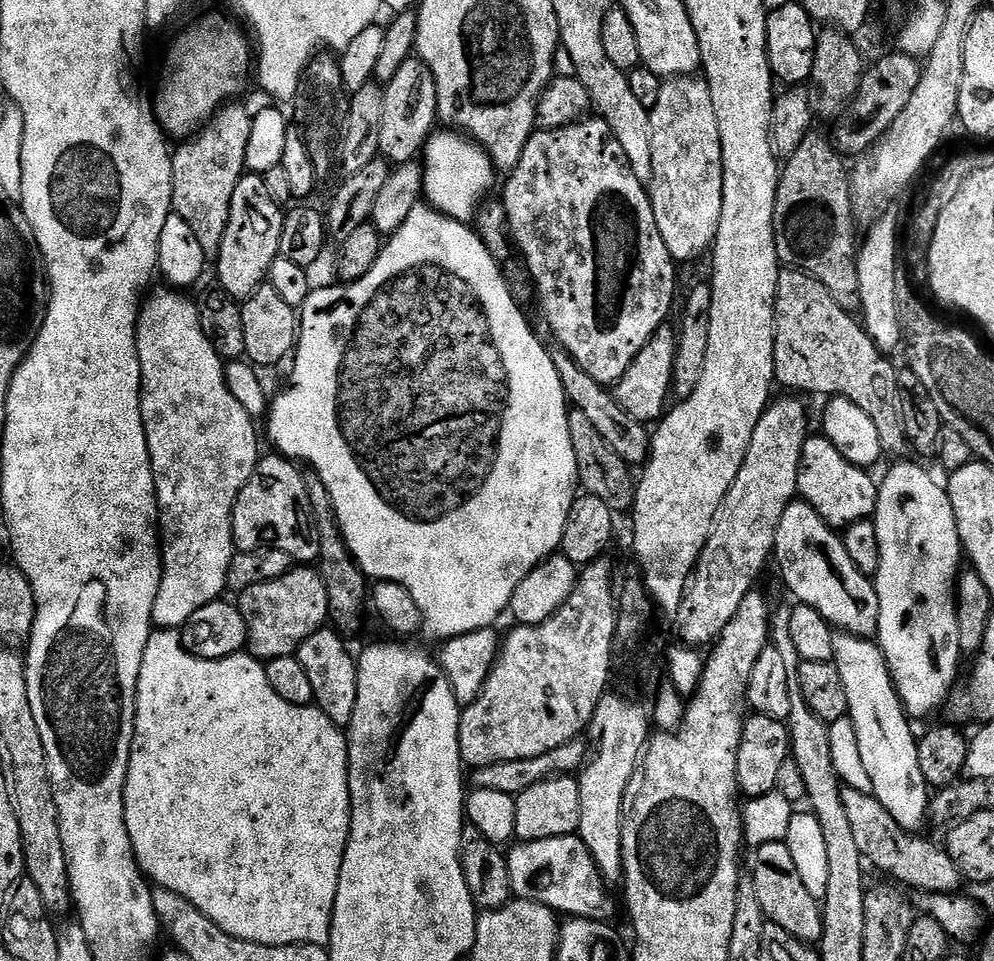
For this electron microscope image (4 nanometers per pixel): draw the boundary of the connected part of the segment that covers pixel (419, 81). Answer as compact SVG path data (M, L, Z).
M418 58L408 59L384 88L382 122L378 130L380 156L392 166L417 159L437 127L437 108L438 92L430 70Z

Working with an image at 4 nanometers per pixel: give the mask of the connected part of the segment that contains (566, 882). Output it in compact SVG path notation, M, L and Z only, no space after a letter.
M578 834L542 838L529 844L520 842L515 846L517 848L509 847L506 852L513 897L533 900L557 914L575 919L605 921L608 918L605 909L608 886Z

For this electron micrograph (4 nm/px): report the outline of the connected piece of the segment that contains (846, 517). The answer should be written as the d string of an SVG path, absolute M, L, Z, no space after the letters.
M812 434L802 450L796 490L799 499L810 505L831 528L843 530L859 520L875 517L878 484L868 475L865 469L846 462L823 434Z

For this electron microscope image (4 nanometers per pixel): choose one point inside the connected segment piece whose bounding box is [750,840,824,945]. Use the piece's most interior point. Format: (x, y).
(785, 901)

